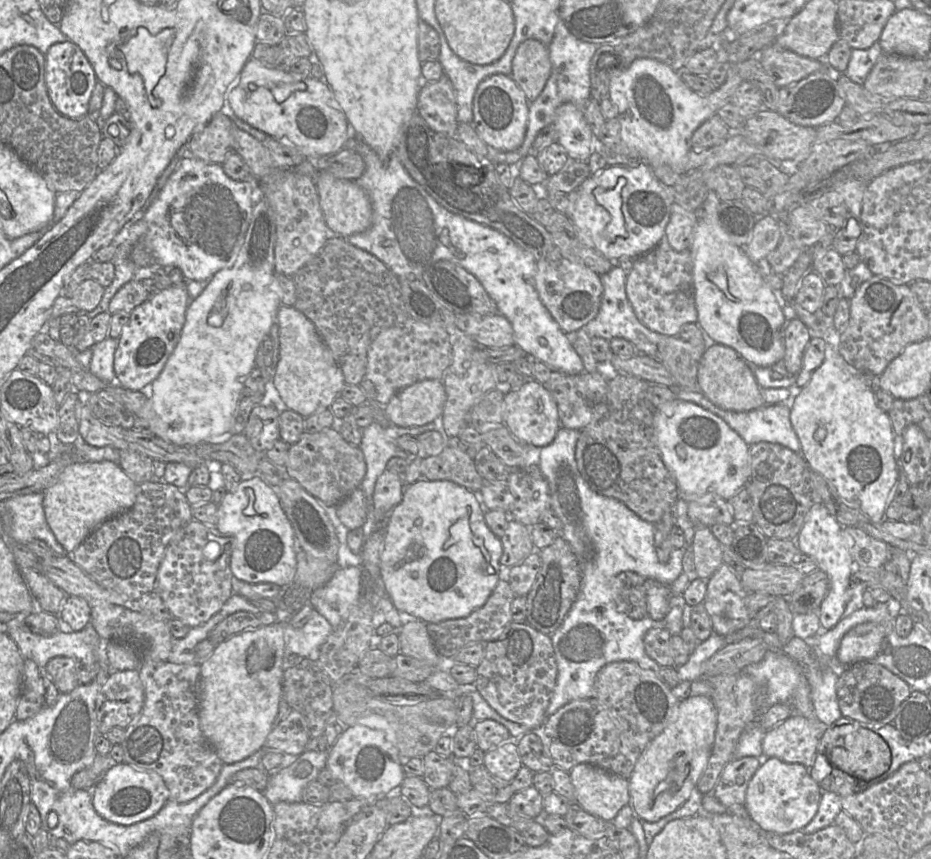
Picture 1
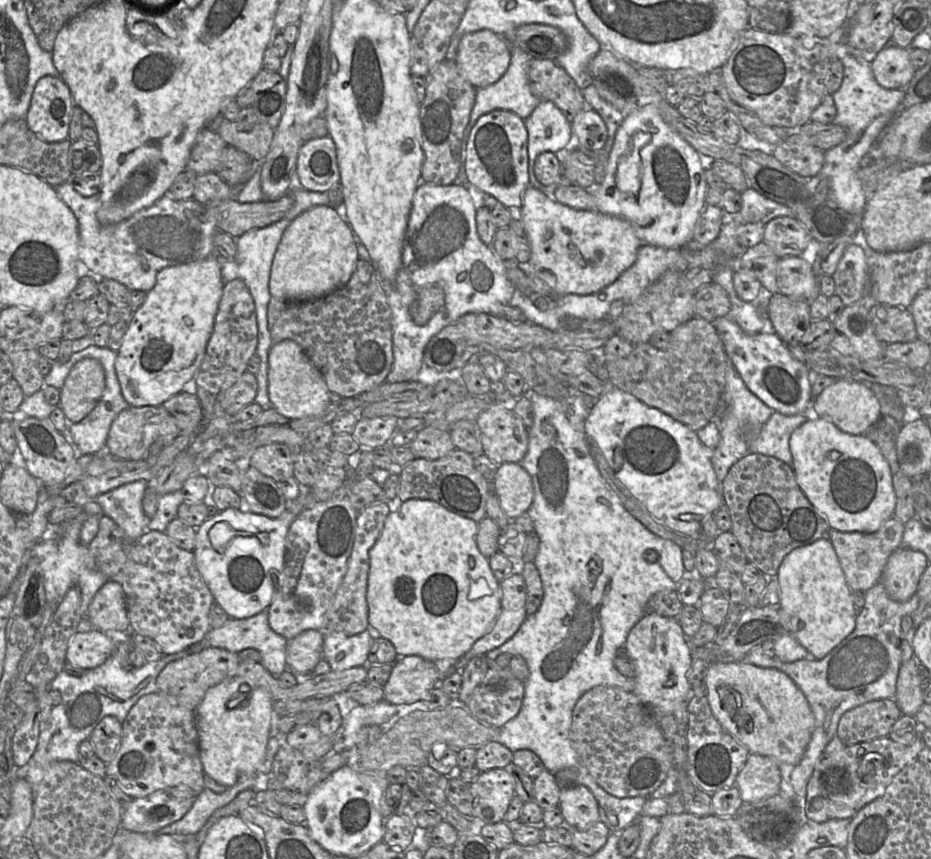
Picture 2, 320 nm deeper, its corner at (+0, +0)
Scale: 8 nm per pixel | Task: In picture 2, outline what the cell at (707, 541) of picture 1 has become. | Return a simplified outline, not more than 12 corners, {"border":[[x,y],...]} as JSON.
{"border":[[746,659],[705,672],[712,713],[789,775],[815,725],[793,680]]}

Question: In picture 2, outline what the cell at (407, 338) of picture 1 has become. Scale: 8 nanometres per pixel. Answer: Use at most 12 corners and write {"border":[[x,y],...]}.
{"border":[[394,416],[359,418],[352,437],[361,450],[387,445]]}

